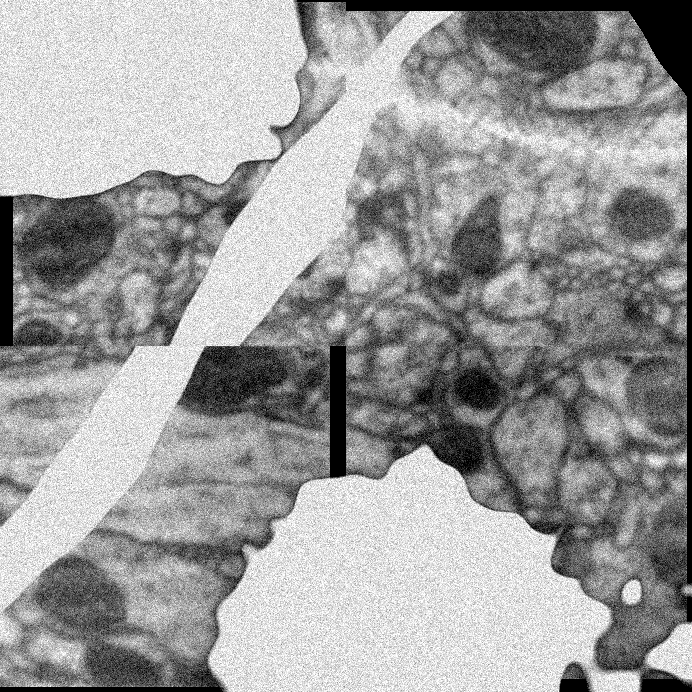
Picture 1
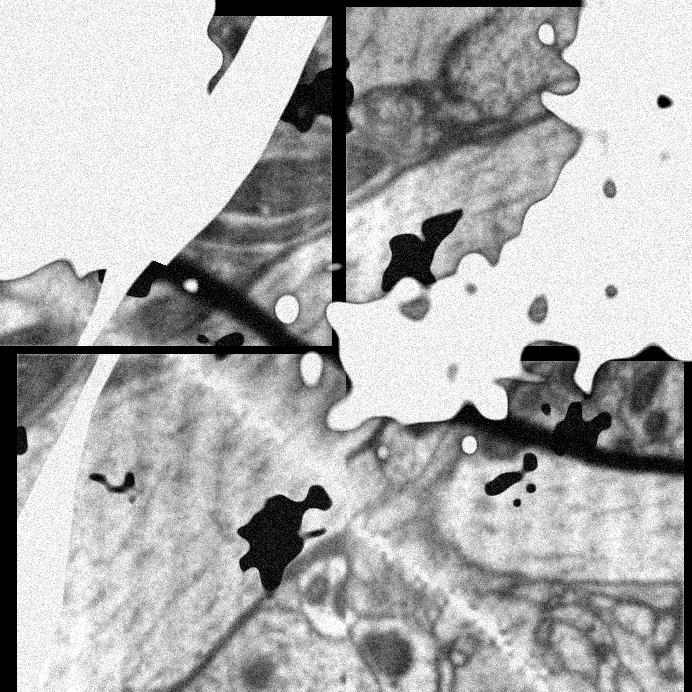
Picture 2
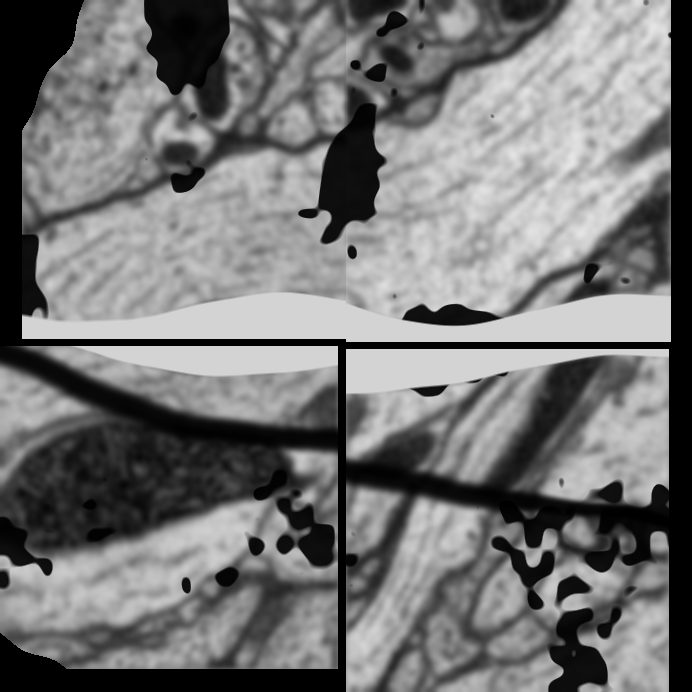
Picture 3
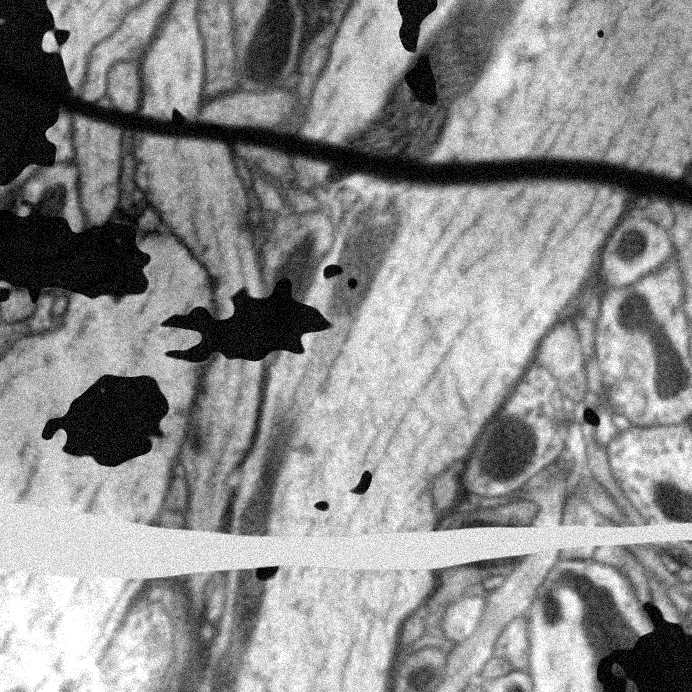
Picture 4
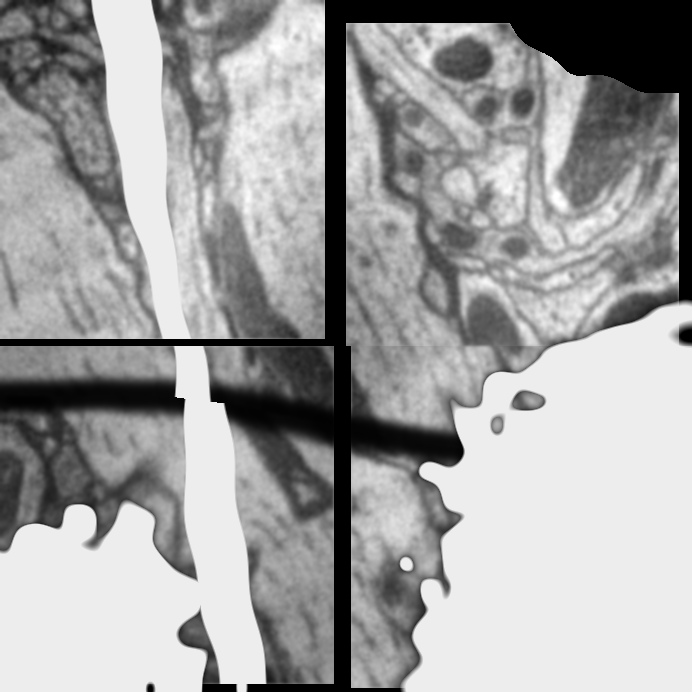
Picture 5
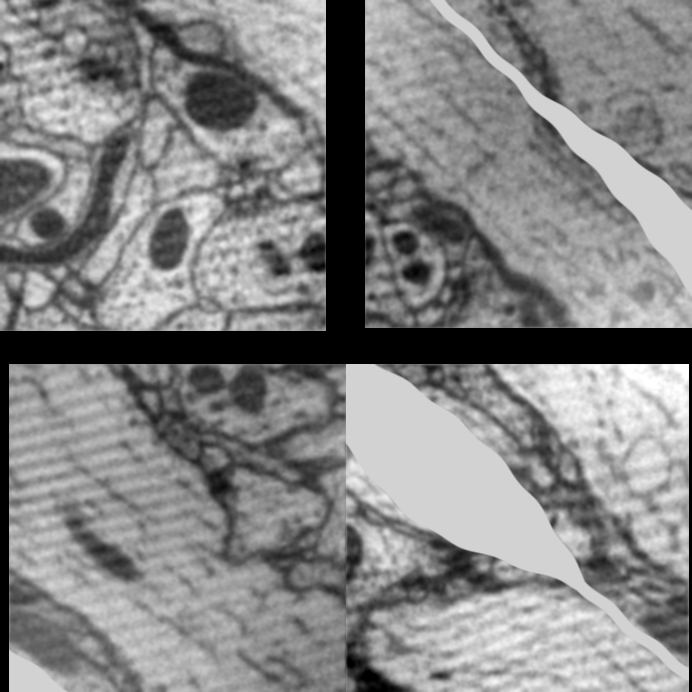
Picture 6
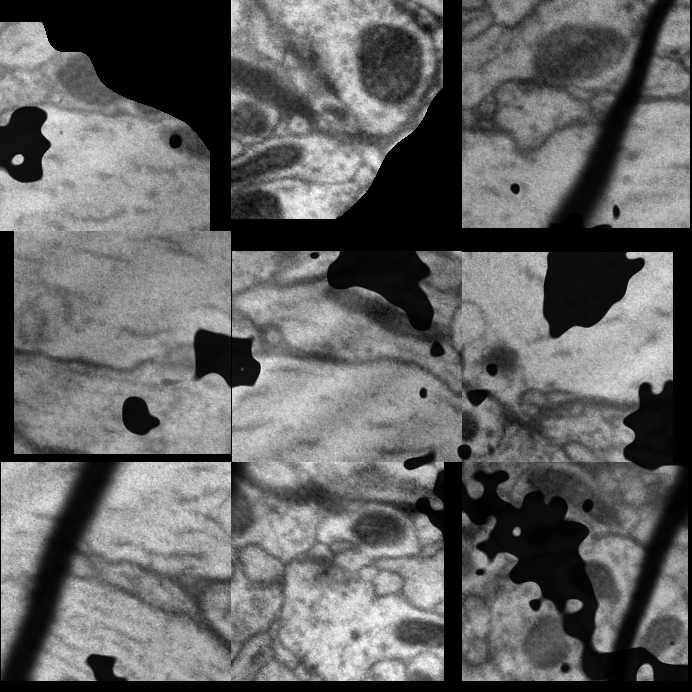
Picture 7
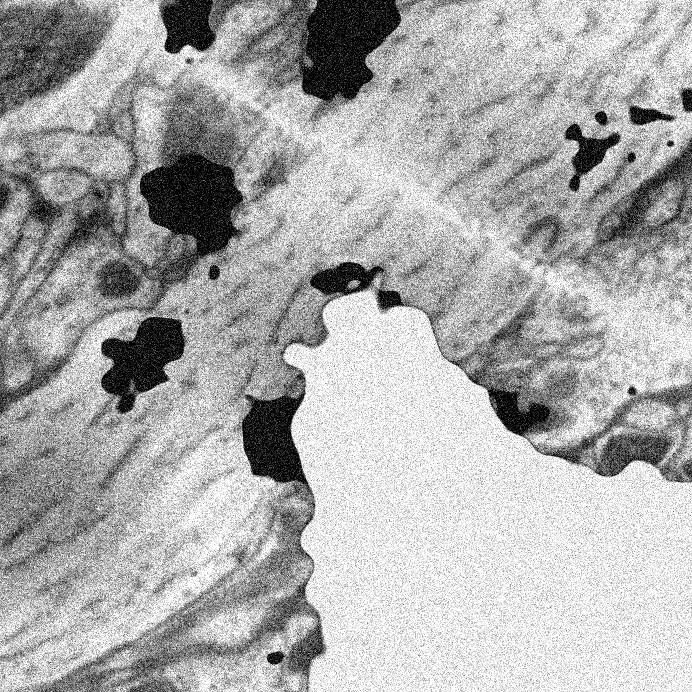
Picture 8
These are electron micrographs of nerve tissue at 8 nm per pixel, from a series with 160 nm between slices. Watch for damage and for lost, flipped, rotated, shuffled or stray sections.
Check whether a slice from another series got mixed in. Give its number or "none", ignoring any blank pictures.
1

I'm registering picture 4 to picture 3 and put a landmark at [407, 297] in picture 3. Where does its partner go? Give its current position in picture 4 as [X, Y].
[345, 325]

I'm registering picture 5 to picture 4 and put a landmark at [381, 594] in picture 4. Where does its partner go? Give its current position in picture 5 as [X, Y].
[375, 215]

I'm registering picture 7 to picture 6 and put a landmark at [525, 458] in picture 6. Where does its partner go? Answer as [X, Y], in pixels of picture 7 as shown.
[553, 424]

